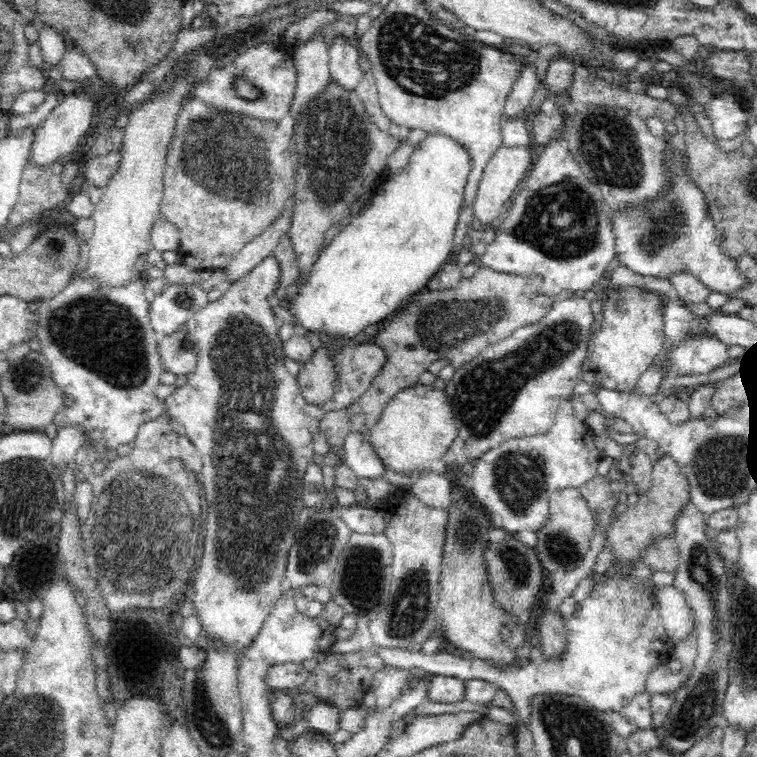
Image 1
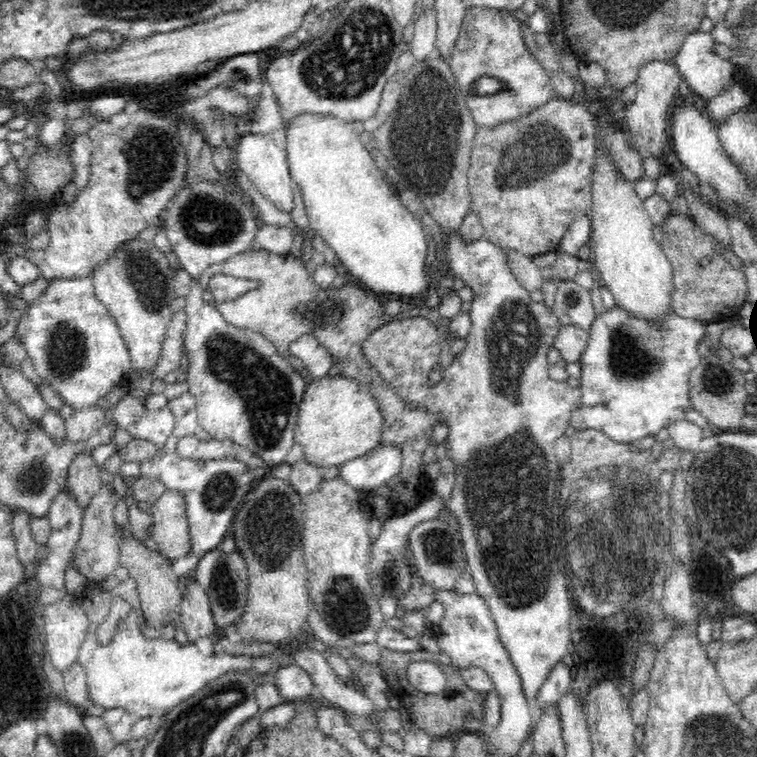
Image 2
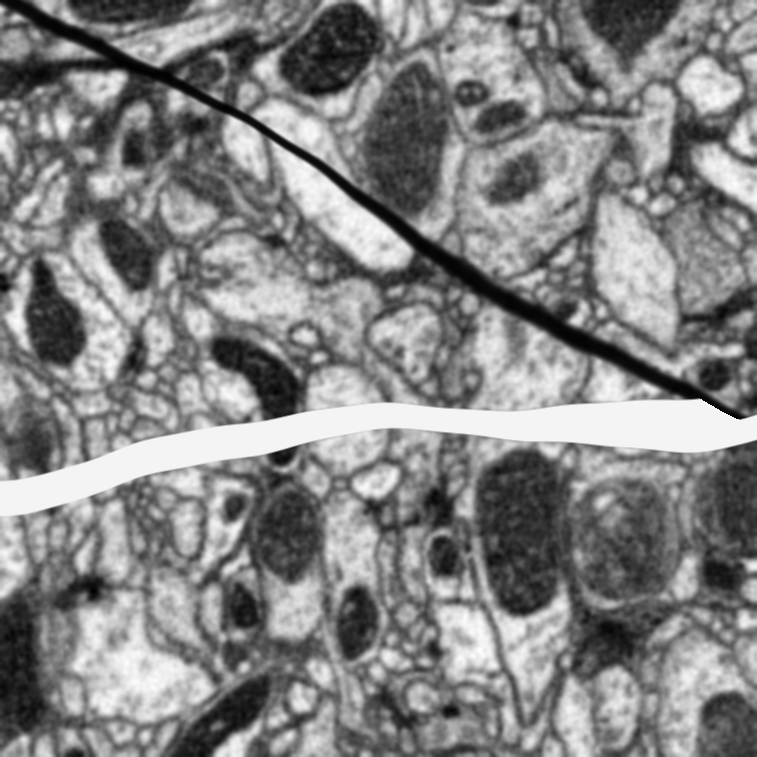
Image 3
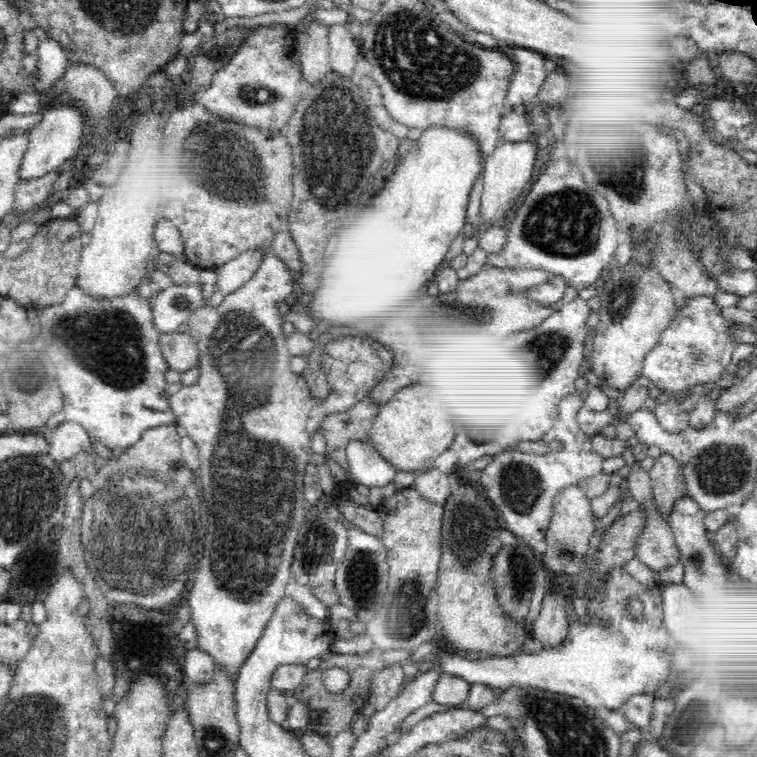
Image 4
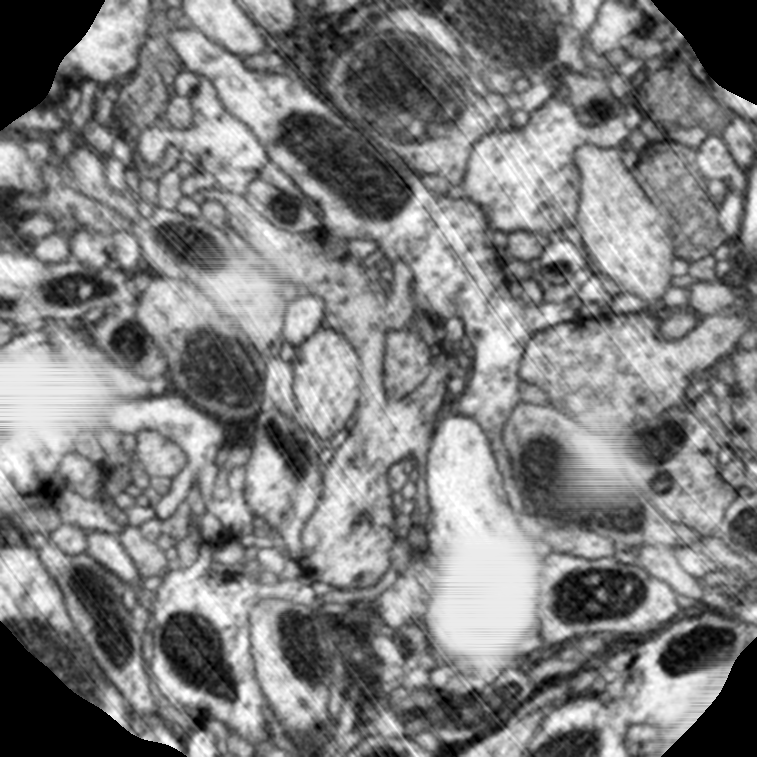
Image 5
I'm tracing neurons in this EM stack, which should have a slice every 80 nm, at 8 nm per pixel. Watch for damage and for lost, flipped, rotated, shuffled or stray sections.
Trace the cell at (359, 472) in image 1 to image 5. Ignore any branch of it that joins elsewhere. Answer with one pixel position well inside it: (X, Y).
(301, 318)

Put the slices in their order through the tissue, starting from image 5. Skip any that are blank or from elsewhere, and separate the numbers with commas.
5, 3, 2, 4, 1

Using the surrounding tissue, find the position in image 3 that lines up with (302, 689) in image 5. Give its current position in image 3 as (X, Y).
(85, 204)

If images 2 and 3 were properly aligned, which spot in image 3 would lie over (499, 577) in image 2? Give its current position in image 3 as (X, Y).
(499, 584)

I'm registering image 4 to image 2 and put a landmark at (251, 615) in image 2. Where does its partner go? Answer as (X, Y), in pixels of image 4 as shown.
(494, 619)

